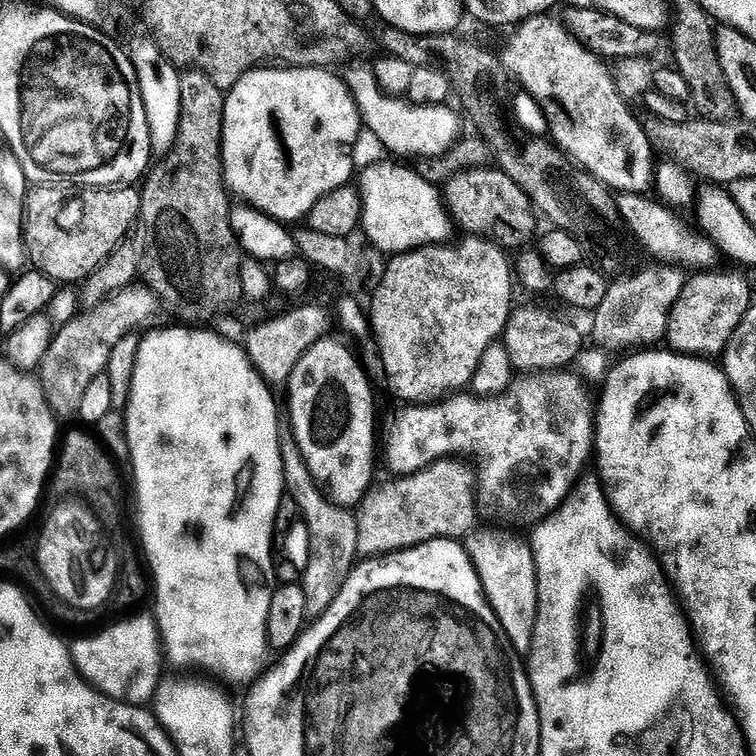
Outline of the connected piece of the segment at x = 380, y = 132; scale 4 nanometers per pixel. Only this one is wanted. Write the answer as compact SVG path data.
M364 66L353 67L351 69L353 72L349 76L346 76L348 90L351 92L354 102L358 106L363 127L367 131L369 128L380 139L380 144L386 151L393 152L396 155L393 157L396 158L408 158L404 156L441 156L441 158L444 158L451 153L452 147L461 139L462 133L460 133L459 118L448 109L448 106L420 107L409 103L404 98L385 96L372 79L371 67L360 67Z

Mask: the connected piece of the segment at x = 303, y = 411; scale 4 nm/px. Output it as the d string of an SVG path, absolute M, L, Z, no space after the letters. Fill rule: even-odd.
M335 338L319 340L294 366L294 374L286 385L288 391L288 412L292 415L290 427L296 435L302 458L320 491L331 504L339 508L355 509L366 493L373 487L372 471L378 460L378 436L376 440L376 400L372 397L372 384L364 373L356 356Z

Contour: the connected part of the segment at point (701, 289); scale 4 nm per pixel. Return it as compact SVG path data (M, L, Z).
M705 270L685 279L681 296L669 314L666 344L681 356L720 358L728 349L734 330L753 307L752 288L734 272Z

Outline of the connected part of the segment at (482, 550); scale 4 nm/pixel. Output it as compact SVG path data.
M496 528L473 529L462 543L483 584L484 595L501 626L506 630L513 651L526 654L532 647L533 630L537 620L537 572L531 543L525 537L522 539Z

